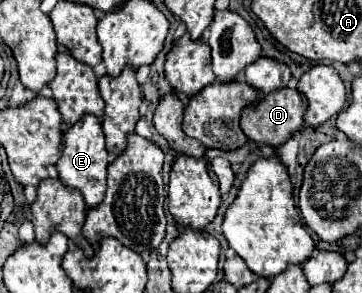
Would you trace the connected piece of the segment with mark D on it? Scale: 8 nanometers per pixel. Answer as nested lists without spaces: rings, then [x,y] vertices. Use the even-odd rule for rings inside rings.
[[[283,87],[279,91],[271,91],[271,95],[261,95],[259,103],[245,107],[241,115],[241,129],[247,135],[247,139],[257,141],[259,145],[271,145],[277,147],[287,141],[287,137],[301,129],[303,125],[303,113],[305,113],[305,97],[297,89]]]

